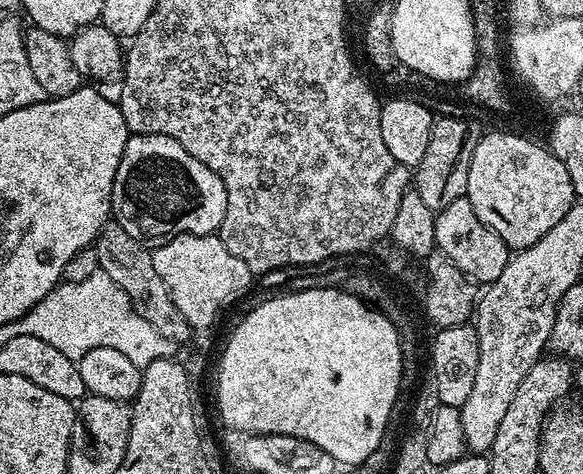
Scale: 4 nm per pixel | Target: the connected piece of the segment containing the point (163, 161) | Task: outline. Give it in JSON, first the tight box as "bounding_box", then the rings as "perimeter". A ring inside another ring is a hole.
{"bounding_box":[111,133,226,243],"perimeter":[[[160,133],[128,136],[113,179],[111,217],[133,239],[162,243],[182,233],[215,233],[221,219],[225,219],[226,206],[225,183],[201,159],[193,159],[177,139]]]}

